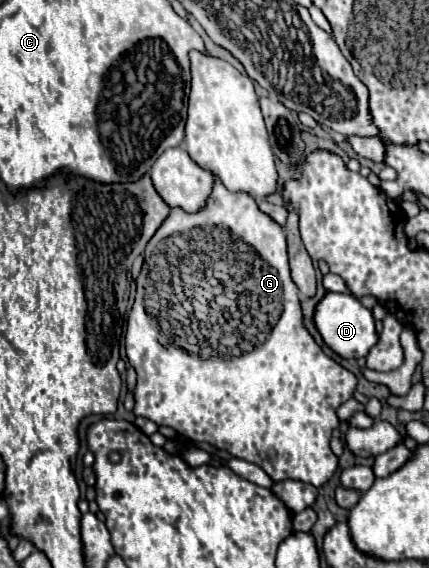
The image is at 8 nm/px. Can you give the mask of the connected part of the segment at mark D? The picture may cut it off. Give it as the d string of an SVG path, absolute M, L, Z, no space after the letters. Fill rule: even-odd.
M328 292L322 302L316 306L314 322L318 332L322 334L324 342L342 358L346 360L358 360L366 358L368 352L378 344L378 332L376 332L376 322L372 316L372 310L360 304L360 300L352 294L334 294Z

